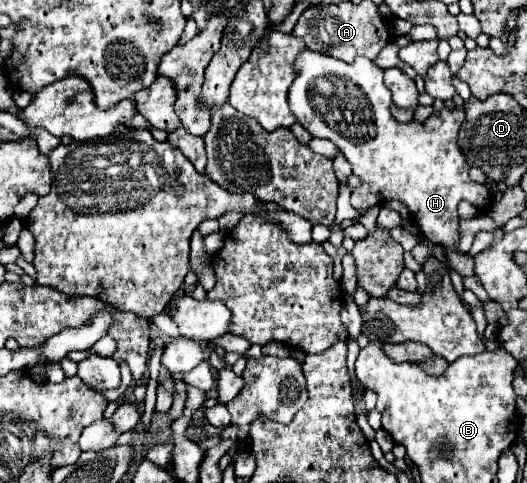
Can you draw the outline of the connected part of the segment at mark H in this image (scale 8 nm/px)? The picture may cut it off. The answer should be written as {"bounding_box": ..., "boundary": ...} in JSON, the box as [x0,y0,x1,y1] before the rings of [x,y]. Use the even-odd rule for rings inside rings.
{"bounding_box":[288,50,490,277],"boundary":[[[304,50],[296,58],[298,76],[290,86],[288,102],[290,110],[296,114],[298,122],[312,134],[320,138],[328,138],[334,142],[352,164],[352,174],[362,180],[362,186],[352,190],[352,206],[358,214],[378,204],[378,194],[384,200],[400,200],[406,204],[412,222],[418,226],[420,234],[432,244],[440,244],[446,250],[449,267],[462,277],[465,276],[465,266],[474,266],[471,256],[458,252],[458,214],[456,204],[460,200],[488,200],[490,190],[484,184],[472,182],[468,176],[468,162],[458,146],[458,130],[464,122],[464,110],[444,108],[442,112],[434,112],[424,124],[398,124],[390,114],[390,90],[384,86],[384,70],[378,68],[370,58],[358,56],[354,64],[346,64],[336,58],[328,58],[324,54]]]}

